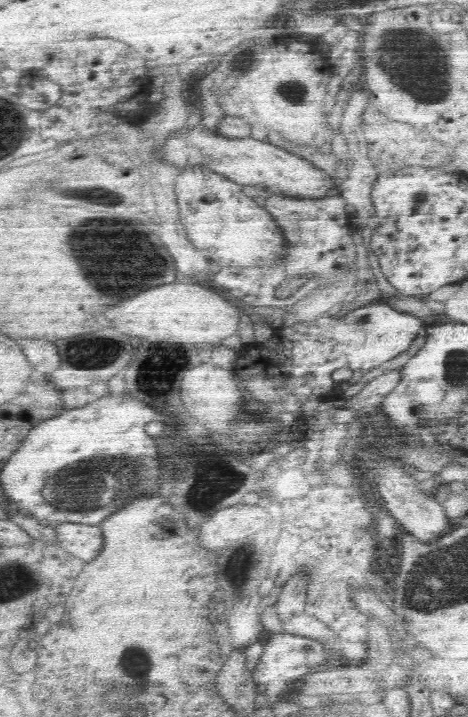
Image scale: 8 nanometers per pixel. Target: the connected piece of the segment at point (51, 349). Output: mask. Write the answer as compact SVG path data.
M18 338L18 346L22 348L26 360L32 364L32 368L42 370L42 372L52 372L61 363L56 345L44 340L34 340L34 338Z

